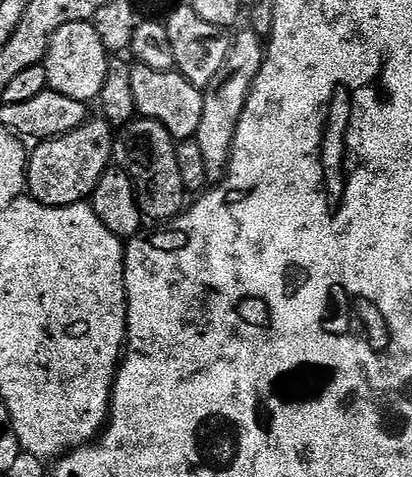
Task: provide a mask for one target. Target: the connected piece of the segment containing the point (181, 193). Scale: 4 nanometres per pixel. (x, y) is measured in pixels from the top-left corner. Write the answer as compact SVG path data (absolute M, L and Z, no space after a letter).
M137 116L115 130L112 139L112 160L115 168L125 173L134 187L141 214L156 223L167 223L185 208L186 190L178 171L177 142L158 123L149 117Z

